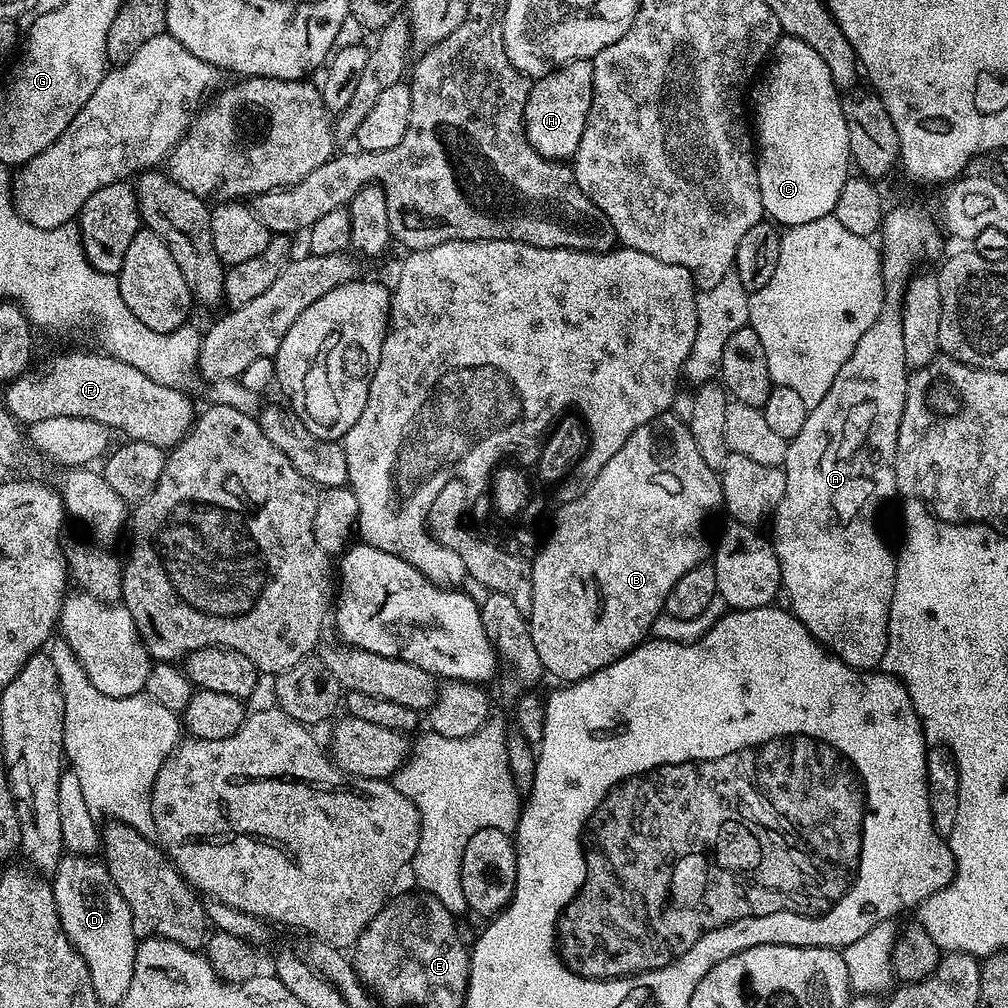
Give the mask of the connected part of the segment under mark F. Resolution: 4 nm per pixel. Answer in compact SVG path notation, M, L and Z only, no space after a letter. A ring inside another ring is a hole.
M100 350L94 352L64 352L53 360L45 362L41 368L33 367L24 372L3 389L2 407L21 425L42 422L42 418L58 418L59 416L81 416L90 418L99 424L105 424L109 430L121 428L128 440L150 442L150 446L158 446L171 450L180 443L188 429L194 423L192 400L179 387L160 385L154 379L142 374L137 367L130 366L116 357L105 355Z

